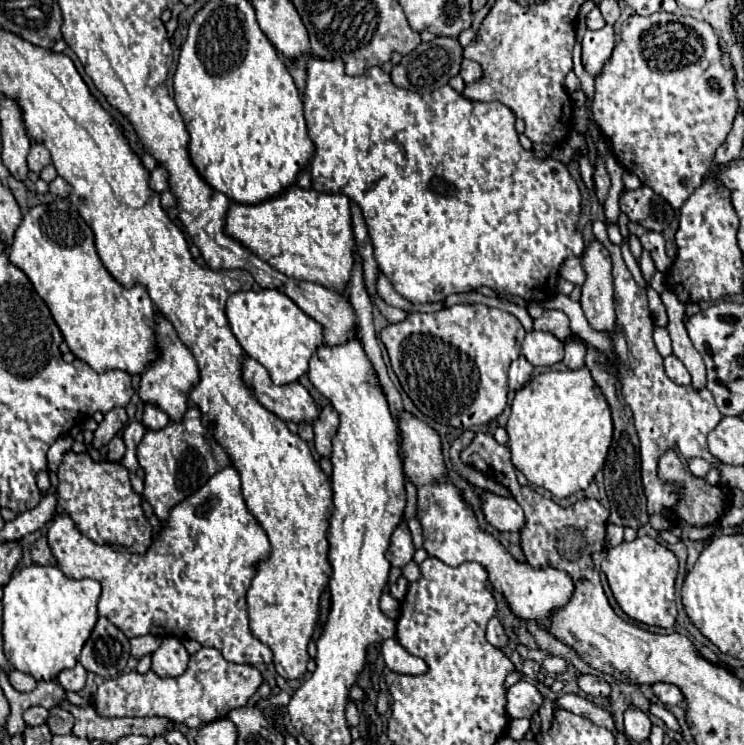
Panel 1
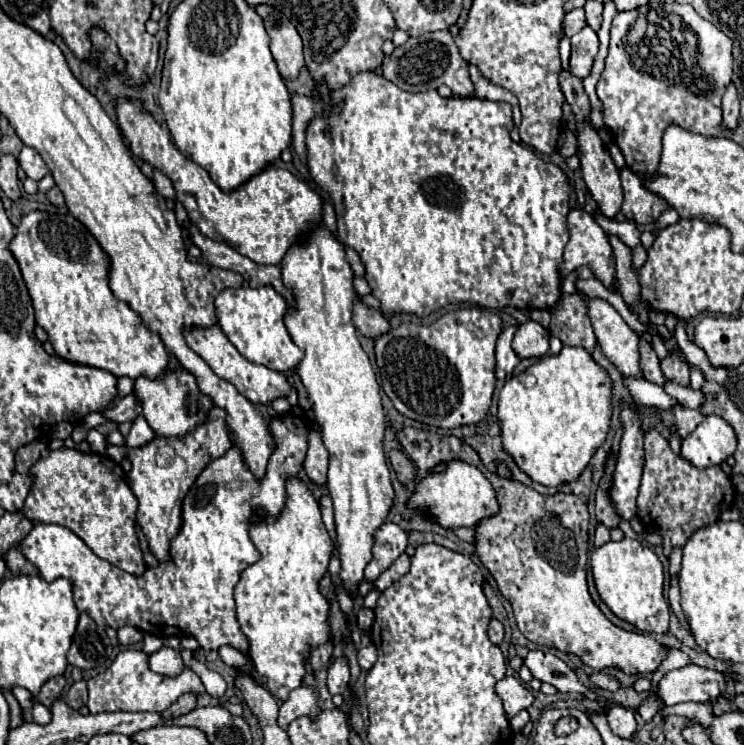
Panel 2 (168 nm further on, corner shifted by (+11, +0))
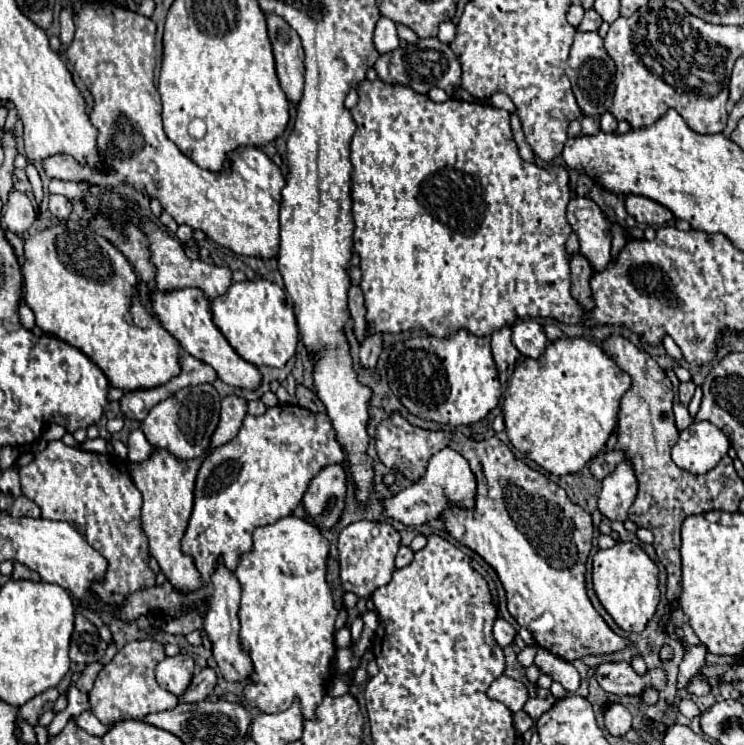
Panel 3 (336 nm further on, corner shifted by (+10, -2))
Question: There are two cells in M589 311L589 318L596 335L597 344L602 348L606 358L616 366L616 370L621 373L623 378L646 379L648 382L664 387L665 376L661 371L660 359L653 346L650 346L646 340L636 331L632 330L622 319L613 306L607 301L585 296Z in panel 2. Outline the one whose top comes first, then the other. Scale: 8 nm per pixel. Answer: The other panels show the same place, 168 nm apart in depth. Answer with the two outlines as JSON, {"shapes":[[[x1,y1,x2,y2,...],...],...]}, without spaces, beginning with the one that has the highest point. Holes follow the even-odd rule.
{"shapes":[[[585,296,597,344,623,378,643,379,640,365,641,336,632,330,607,301]],[[641,336,639,349,643,379,648,380,648,382,658,384,660,387,664,387,665,376,661,371,661,361,656,352,654,352,653,346,650,346,650,344,648,344,648,342,646,342,646,340]]]}

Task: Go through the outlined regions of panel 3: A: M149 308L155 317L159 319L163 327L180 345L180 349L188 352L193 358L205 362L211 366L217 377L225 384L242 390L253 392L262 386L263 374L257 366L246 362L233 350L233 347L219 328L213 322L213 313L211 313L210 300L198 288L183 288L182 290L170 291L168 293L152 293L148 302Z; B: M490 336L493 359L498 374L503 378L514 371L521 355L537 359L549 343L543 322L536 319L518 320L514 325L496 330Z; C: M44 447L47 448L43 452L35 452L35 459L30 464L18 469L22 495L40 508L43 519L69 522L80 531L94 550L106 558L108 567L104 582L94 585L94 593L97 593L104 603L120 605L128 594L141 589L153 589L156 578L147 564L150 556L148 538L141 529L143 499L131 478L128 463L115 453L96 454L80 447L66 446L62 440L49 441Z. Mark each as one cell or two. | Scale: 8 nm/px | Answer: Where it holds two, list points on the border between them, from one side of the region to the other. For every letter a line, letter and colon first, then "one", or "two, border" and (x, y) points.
A: one
B: two, border (511, 326), (512, 345), (521, 354)
C: one

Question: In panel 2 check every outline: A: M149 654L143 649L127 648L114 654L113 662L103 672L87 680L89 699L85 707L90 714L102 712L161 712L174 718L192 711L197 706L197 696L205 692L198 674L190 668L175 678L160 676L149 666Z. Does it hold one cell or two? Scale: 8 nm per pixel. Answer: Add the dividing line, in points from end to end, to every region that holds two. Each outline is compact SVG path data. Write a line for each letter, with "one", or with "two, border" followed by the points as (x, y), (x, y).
A: two, border (197, 695), (192, 691), (182, 693), (163, 713)

